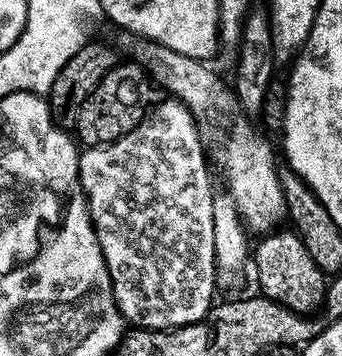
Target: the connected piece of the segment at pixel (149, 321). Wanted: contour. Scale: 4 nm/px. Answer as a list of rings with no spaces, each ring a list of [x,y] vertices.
[[[166,96],[156,102],[151,116],[136,125],[130,133],[123,135],[118,141],[112,141],[110,145],[90,145],[82,148],[77,158],[79,163],[77,174],[81,180],[81,190],[85,192],[85,202],[89,204],[89,219],[93,231],[99,239],[103,259],[109,268],[115,303],[119,307],[122,317],[133,327],[177,329],[180,325],[190,325],[196,321],[202,321],[209,314],[215,301],[213,281],[215,285],[219,277],[215,259],[215,215],[213,214],[215,188],[213,189],[209,179],[209,167],[205,163],[205,149],[201,146],[201,133],[197,130],[197,121],[198,118],[183,102],[177,100],[176,97]]]

